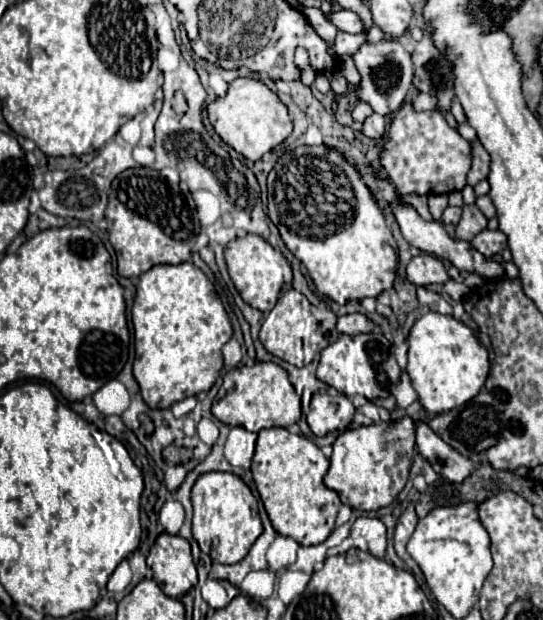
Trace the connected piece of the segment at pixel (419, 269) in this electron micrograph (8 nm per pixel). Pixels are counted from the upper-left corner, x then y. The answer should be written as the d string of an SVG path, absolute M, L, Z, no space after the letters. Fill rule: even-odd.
M418 255L412 257L412 261L406 267L406 279L414 283L416 287L424 287L430 283L446 283L450 277L446 273L446 267L432 255Z

